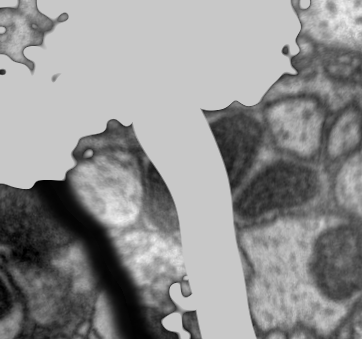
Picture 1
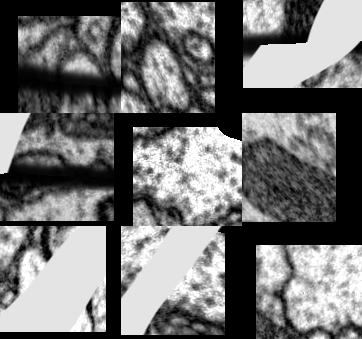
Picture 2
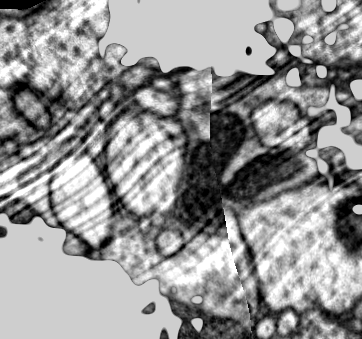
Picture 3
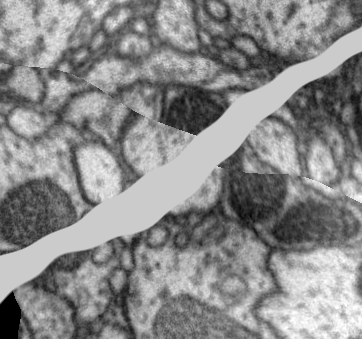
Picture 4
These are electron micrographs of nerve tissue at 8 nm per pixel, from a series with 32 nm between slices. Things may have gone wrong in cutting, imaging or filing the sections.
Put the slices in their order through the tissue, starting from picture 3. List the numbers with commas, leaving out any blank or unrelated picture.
3, 2, 1, 4

